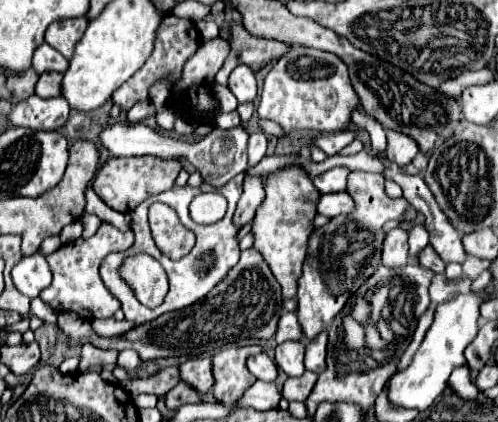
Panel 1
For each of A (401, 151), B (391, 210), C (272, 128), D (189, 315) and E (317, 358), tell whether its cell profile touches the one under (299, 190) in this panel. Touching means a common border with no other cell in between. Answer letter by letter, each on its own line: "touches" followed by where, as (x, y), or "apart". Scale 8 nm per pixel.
A: apart
B: touches (303, 262)
C: apart
D: touches (270, 270)
E: apart

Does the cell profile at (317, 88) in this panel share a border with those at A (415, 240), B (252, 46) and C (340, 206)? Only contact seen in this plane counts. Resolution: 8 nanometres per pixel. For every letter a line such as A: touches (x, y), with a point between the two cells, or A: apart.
A: apart
B: touches (281, 56)
C: apart

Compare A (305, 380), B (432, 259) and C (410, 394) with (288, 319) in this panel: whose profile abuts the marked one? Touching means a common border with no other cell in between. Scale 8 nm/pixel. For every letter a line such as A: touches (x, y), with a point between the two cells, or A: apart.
A: apart
B: apart
C: apart

